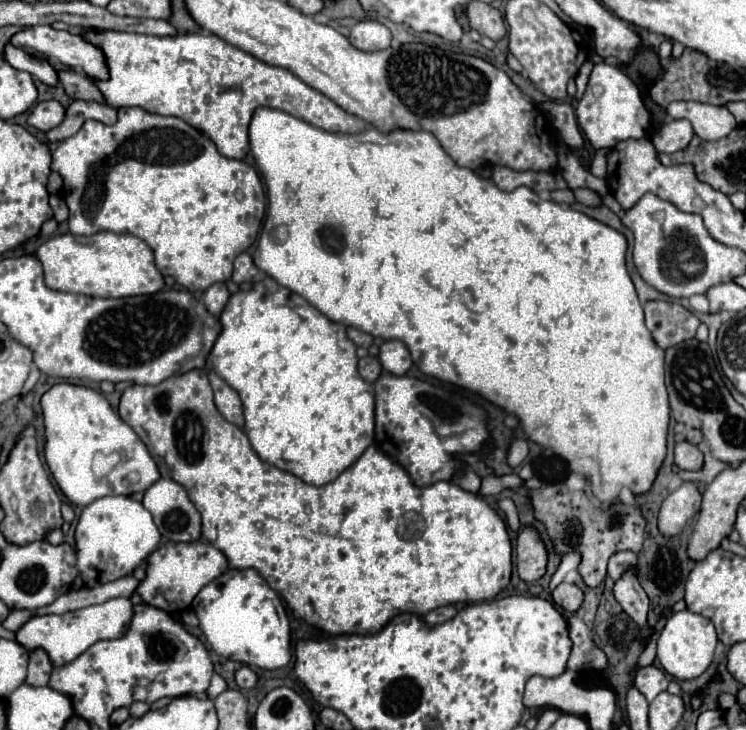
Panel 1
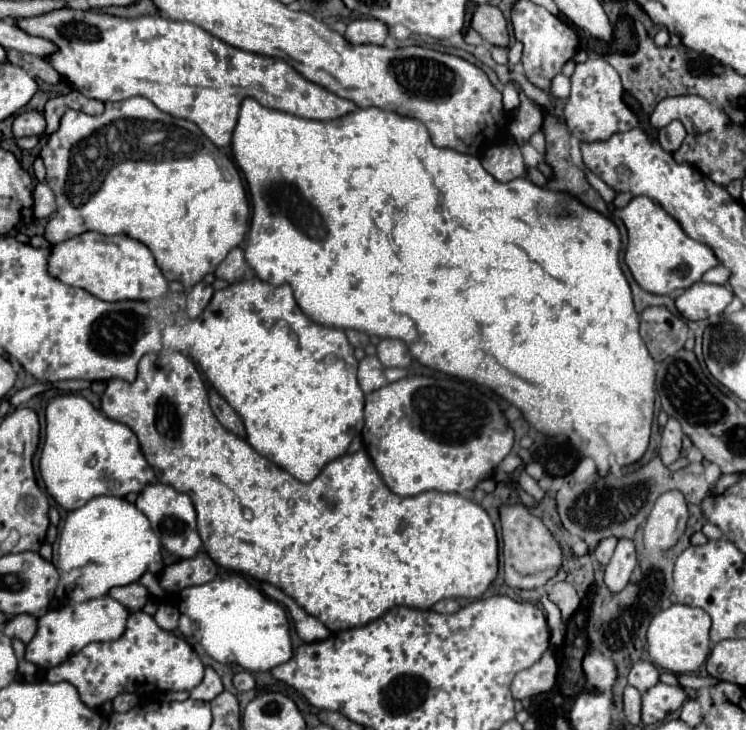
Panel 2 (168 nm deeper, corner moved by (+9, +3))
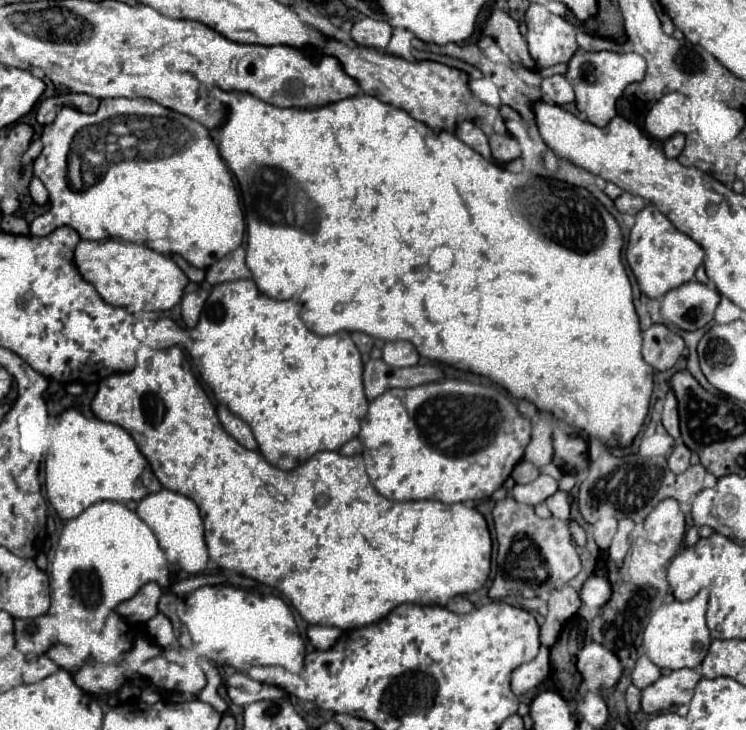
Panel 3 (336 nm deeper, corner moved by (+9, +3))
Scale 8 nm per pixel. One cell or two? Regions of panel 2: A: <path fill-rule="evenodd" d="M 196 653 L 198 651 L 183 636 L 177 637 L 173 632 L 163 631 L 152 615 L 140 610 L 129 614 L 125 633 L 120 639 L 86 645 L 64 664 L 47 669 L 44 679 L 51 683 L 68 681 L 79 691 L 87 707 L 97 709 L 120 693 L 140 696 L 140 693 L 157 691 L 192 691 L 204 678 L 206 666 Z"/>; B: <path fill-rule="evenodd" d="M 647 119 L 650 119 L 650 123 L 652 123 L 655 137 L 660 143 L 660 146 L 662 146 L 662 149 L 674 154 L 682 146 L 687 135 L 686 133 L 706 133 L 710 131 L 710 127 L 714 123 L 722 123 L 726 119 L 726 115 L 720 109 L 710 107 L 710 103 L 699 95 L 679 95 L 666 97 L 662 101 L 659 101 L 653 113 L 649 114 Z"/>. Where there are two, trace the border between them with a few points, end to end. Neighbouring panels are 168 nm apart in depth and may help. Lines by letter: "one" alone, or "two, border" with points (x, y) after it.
A: one
B: two, border (654, 131), (676, 119), (687, 132)

